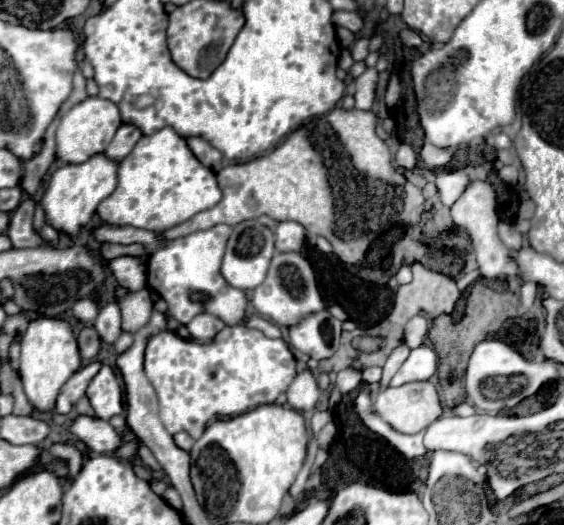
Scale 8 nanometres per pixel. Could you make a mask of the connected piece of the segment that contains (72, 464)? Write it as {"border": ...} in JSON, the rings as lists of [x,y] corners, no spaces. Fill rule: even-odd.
{"border":[[[53,444],[51,446],[51,454],[53,456],[61,456],[61,460],[67,462],[69,466],[69,474],[77,476],[77,472],[81,472],[81,452],[75,448],[75,446],[69,446],[69,444]]]}

